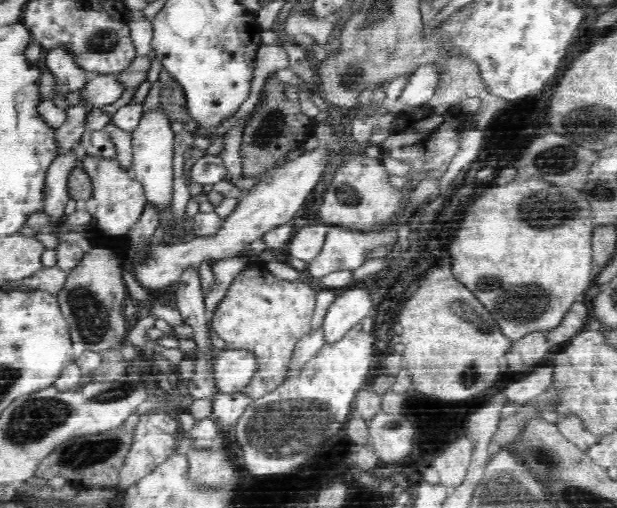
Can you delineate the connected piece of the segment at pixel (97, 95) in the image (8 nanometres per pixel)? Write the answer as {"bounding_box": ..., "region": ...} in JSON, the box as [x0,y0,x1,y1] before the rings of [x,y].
{"bounding_box":[80,73,124,108],"region":[[[116,73],[93,74],[88,82],[80,89],[81,99],[94,108],[101,108],[116,102],[124,92],[123,84],[117,81]]]}

